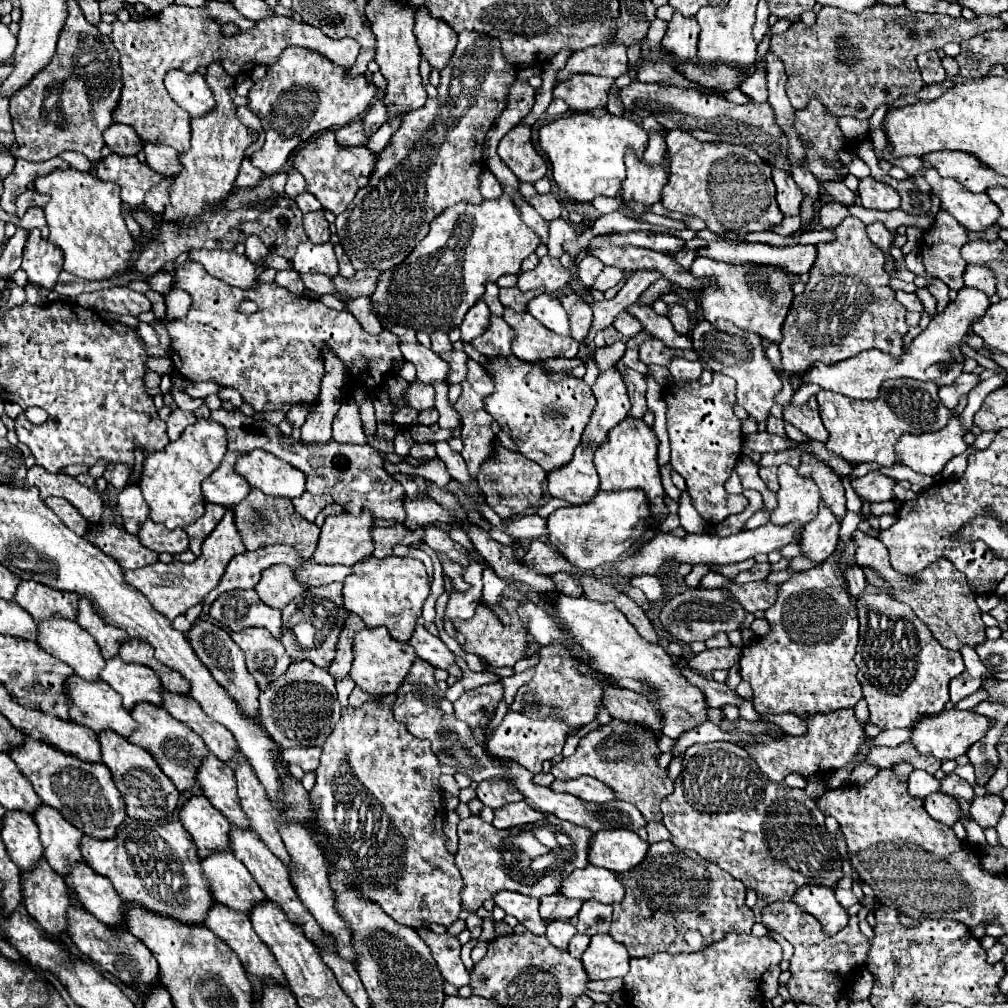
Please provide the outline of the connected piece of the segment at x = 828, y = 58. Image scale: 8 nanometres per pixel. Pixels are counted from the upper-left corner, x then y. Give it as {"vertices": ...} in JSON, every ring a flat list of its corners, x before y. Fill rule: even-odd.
{"vertices":[[875,4,859,14,823,6,813,26,795,22,787,32,775,34,771,38,771,52,785,64,789,78,787,96,795,108,805,108,811,98,817,98,835,116,868,119,880,105,891,105,899,96,923,88,915,62,917,54,939,50,947,42,961,44,993,28,1003,30,1007,24,997,16,965,20,943,14,919,14,907,10,905,5]]}

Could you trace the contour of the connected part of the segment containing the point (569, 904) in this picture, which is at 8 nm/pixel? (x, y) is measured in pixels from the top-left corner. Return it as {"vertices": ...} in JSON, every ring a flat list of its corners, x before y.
{"vertices":[[551,894,551,896,543,896,541,898,541,906,539,906,539,914,543,920,557,920,557,918,573,918,579,908,581,908,581,900,567,900,563,896]]}

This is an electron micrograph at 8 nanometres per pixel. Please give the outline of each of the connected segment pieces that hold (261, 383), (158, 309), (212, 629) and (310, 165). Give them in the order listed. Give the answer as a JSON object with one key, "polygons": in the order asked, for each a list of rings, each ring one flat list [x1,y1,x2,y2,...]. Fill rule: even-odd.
{"polygons":[[[187,260,185,264,179,264,179,266,175,268,173,286,175,286,175,288,181,288,183,292,187,292,187,294,191,296,191,300,193,300,189,312,187,312,183,318,175,318,175,320,173,320,173,318,167,318,167,316,163,318,163,320,165,320,165,328,167,328,169,336,171,336,171,360,173,360,173,368,175,368,185,380,189,380,189,382,209,382,209,380,211,380,211,382,217,382,217,384,221,384,221,386,231,386,231,388,235,388,235,390,243,396,243,400,245,400,247,404,251,404,251,406,255,408,255,412,259,412,259,414,265,414,265,412,269,412,269,410,289,410,289,408,295,406,295,404,307,404,307,406,315,406,315,404,317,404,317,400,319,400,319,382,321,382,321,378,323,378,323,356,321,356,321,348,323,348,323,346,333,348,333,350,337,352,337,356,339,356,339,358,345,362,345,366,349,368,351,378,353,378,353,380,361,380,361,384,363,384,365,388,369,388,369,390,381,386,383,376,385,376,387,372,391,372,391,370,397,370,399,362,403,360,403,354,401,354,401,350,399,350,399,338,397,338,395,334,391,334,389,330,383,330,381,334,371,336,369,332,365,332,365,330,359,326,359,322,355,320,355,316,353,316,351,312,345,312,345,310,331,310,331,308,327,308,321,300,309,298,309,296,291,294,287,288,283,288,283,286,279,286,279,284,257,284,253,290,241,290,241,288,235,288,235,286,223,284,223,280,217,280,217,278,213,278,211,274,207,274,201,264,195,264,193,260],[243,300,255,302,255,304,259,306,259,312,255,312,255,314,241,314,241,312,239,312,239,304,241,304]],[[149,290,149,292,145,292,145,296,147,296,149,302,151,302,151,312,161,320,161,318,165,316,165,300,163,300,163,294]],[[197,620,197,624,191,626,187,638,189,638,189,642,191,642,197,658,209,668,209,672,213,674,213,678,225,688,225,692,231,696,231,700,235,700,235,704,239,704,239,708,243,710,243,714,261,724,259,700,257,700,261,690,259,690,255,678,247,672,247,668,245,668,245,656,243,656,243,652,239,652,239,646,231,640,229,632,225,632,223,628,211,624,211,622]],[[323,132,301,148,297,148,293,156,293,168,297,168,299,174,303,174,307,192,311,192,325,210,331,210,333,214,341,214,359,188,363,188,373,172,373,166,377,162,377,154,367,150,367,146,351,146,351,148,339,148,335,142,335,134]]]}

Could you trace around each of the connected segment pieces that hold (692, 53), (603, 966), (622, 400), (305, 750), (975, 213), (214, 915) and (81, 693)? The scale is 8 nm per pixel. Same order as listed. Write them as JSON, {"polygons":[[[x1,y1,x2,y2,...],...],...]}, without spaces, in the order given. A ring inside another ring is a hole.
{"polygons":[[[675,12,661,44,675,58,693,60,697,56,697,36,699,36,697,20,695,18,685,18,683,14]],[[609,934,593,936,589,948,581,954,581,962,589,980,623,978,629,972,627,948]],[[609,368,599,374,593,384,593,396,597,406,581,438,585,446,603,444,603,440,607,440,607,432,615,428,615,424,619,424,631,408,627,384,623,382,623,376,617,368]],[[295,747,283,750,281,756,285,758,288,765,298,765,305,773,317,769,320,763,322,749,320,747]],[[935,168,925,170,925,180,931,184,933,194,941,198,941,208,947,210,967,230,973,232,987,230,1001,216,999,206,995,206,985,192,975,194,967,190,963,184,959,184,957,180,939,176]],[[215,904,215,906,211,908,211,912,207,914,207,928,209,928,219,940,227,942,227,946,239,956,239,960,241,960,241,964,243,964,243,968,245,968,247,974,259,978,261,982,267,982,267,978,273,978,277,984,287,986,287,980,285,980,285,976,283,976,283,970,277,966,275,956,269,952,267,944,255,934,249,916,245,916,245,914,241,914,241,912,235,912,235,910,231,910,231,908,223,906,223,904]],[[71,676,67,680,67,696,69,696,69,706,71,706,69,714,71,714,73,722,87,726,93,732,111,730,111,732,117,732,123,738,129,738,131,732,135,730,135,720,131,718,131,714,127,710,123,710,119,694,107,682,99,682,99,680,87,682,79,676]]]}

